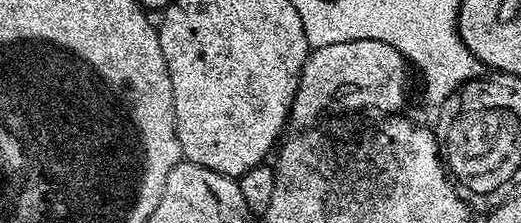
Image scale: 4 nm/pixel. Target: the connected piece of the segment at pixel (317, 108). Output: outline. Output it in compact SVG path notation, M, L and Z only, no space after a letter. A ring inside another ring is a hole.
M342 41L338 45L311 48L300 74L296 96L292 98L291 126L307 129L317 126L323 115L356 113L352 111L364 111L367 107L380 111L376 113L399 112L412 79L414 83L408 60L398 49L382 41Z

